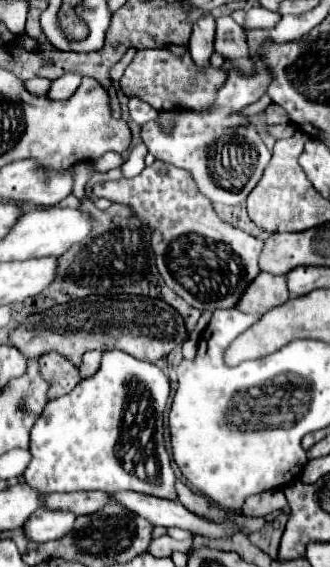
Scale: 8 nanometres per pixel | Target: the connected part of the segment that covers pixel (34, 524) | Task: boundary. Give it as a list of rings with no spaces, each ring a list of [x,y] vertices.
[[[38,508],[28,524],[24,524],[24,532],[28,540],[42,544],[48,540],[58,540],[66,536],[74,528],[76,514],[68,510],[50,510],[50,508]]]

